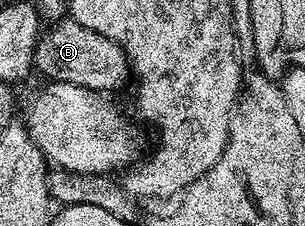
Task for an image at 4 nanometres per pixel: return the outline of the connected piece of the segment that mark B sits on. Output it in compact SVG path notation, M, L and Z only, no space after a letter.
M65 18L53 23L52 28L43 33L36 41L36 62L34 65L37 73L41 72L52 82L73 84L89 88L95 92L112 94L115 88L120 88L130 80L130 65L128 56L110 38L98 34L94 30L86 30L77 20Z

